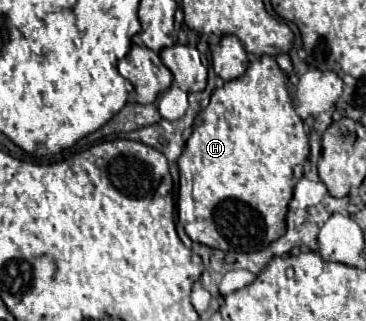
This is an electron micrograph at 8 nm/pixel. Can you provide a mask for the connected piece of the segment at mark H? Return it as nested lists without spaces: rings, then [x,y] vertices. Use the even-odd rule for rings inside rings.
[[[270,55],[252,59],[240,79],[226,81],[212,93],[208,107],[198,113],[192,135],[178,159],[180,186],[177,214],[186,235],[196,243],[222,251],[248,253],[266,249],[286,231],[286,209],[292,199],[294,183],[304,173],[308,155],[308,135],[302,119],[294,111],[286,87],[286,73]]]

